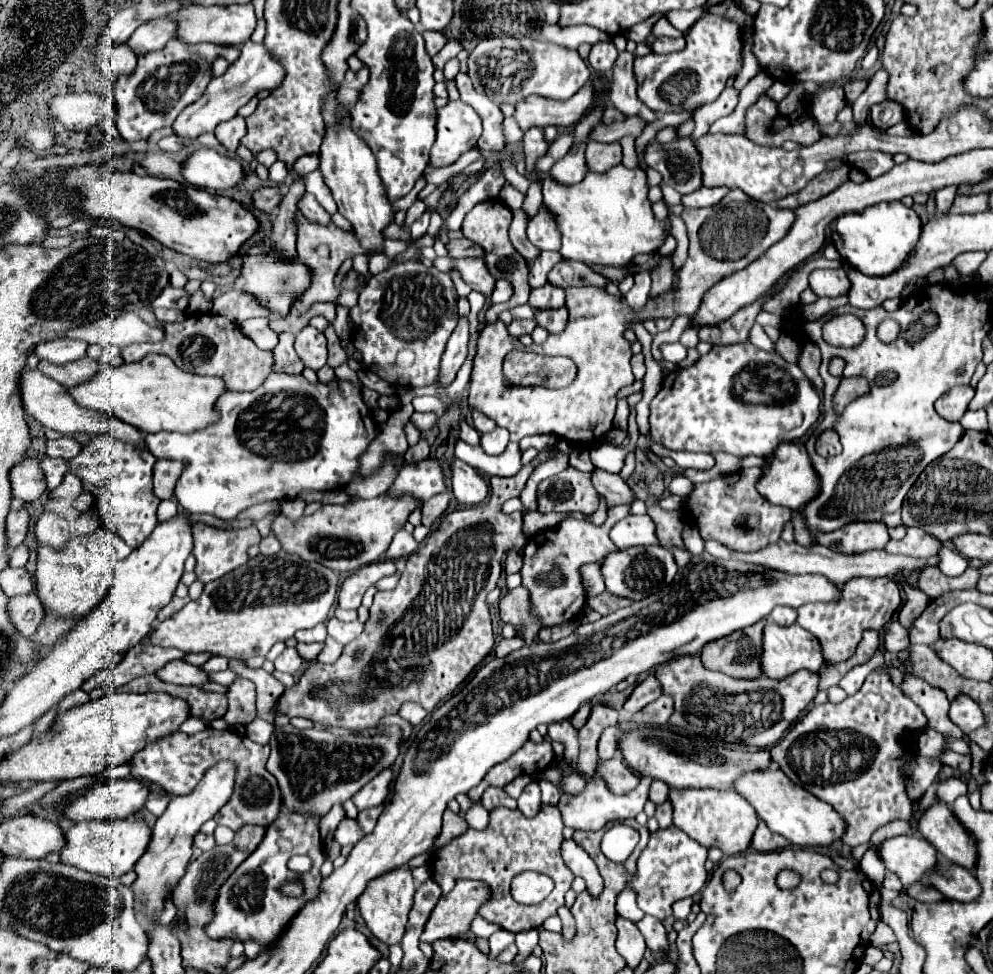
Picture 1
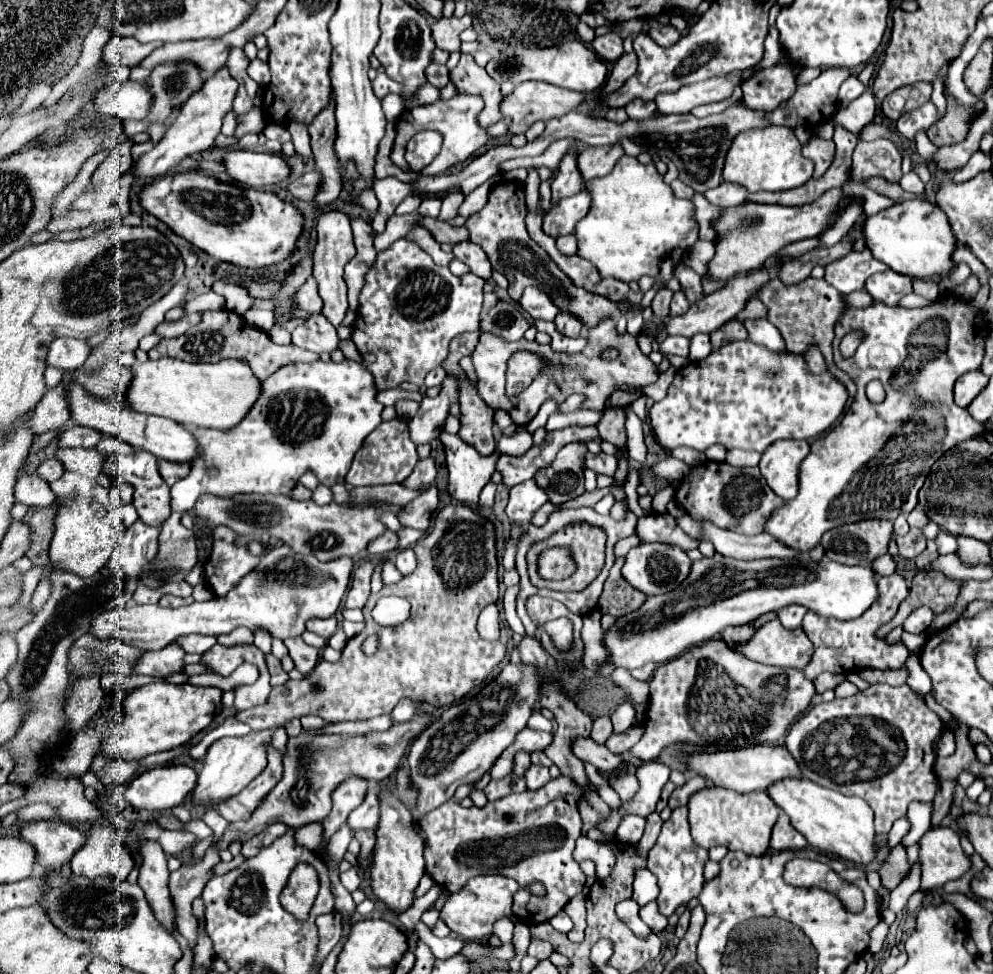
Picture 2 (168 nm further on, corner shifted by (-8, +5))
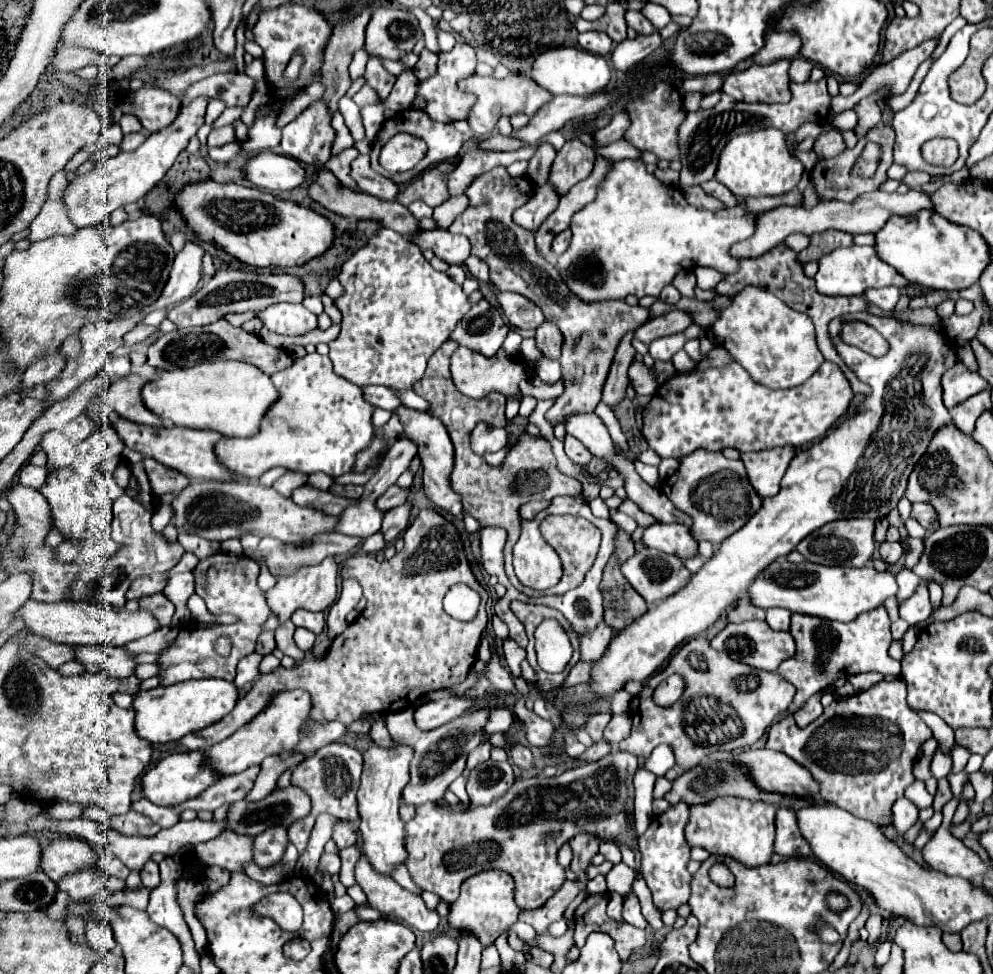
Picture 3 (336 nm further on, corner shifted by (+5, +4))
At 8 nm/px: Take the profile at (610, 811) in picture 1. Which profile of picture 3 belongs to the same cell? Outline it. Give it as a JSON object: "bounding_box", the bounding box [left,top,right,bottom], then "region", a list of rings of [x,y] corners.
{"bounding_box":[644,744,676,776],"region":[[[667,744],[657,746],[652,756],[644,762],[644,768],[652,770],[656,776],[664,776],[664,772],[674,766],[676,766],[675,756],[672,747]]]}

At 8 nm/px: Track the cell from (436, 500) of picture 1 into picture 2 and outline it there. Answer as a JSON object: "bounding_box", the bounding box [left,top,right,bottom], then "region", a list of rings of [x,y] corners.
{"bounding_box":[399,487,439,531],"region":[[[437,487],[427,489],[425,493],[421,493],[421,497],[417,497],[417,501],[409,503],[401,513],[399,513],[399,521],[405,527],[413,527],[413,529],[421,529],[427,531],[429,523],[433,519],[433,513],[439,505],[439,497],[437,497]]]}

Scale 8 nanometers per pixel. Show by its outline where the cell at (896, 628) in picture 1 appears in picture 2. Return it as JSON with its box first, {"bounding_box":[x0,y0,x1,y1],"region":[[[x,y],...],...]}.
{"bounding_box":[903,607,933,635],"region":[[[919,607],[915,609],[903,623],[903,629],[907,633],[913,633],[913,635],[919,635],[919,633],[925,633],[927,627],[931,625],[931,619],[933,619],[933,611],[929,607]]]}

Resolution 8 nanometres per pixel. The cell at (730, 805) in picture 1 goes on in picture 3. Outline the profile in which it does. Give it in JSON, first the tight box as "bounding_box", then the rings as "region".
{"bounding_box":[686,798,776,866],"region":[[[716,798],[708,804],[692,808],[686,826],[686,840],[690,846],[706,848],[716,856],[730,856],[744,866],[762,866],[772,860],[776,836],[776,806],[762,802],[746,802],[742,798]]]}

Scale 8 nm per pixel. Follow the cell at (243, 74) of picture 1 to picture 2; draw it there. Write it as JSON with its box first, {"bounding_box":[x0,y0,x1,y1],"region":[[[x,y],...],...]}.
{"bounding_box":[135,67,239,177],"region":[[[227,67],[219,69],[217,73],[213,73],[211,79],[207,79],[203,83],[203,89],[199,93],[195,93],[183,107],[179,113],[179,119],[175,119],[175,123],[167,129],[165,137],[161,139],[159,145],[155,145],[149,153],[145,153],[135,169],[137,177],[161,177],[165,175],[171,167],[175,167],[183,157],[193,155],[193,153],[201,153],[205,149],[209,149],[215,143],[215,137],[221,131],[223,125],[223,117],[231,111],[233,107],[233,99],[237,95],[239,83],[235,81],[235,77],[229,73]]]}

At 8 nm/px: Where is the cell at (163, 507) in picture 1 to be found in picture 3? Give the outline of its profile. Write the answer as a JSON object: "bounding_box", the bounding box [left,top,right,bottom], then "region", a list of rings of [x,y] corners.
{"bounding_box":[126,574,168,600],"region":[[[150,574],[150,576],[142,576],[138,580],[132,582],[132,586],[126,592],[126,600],[138,600],[146,594],[156,594],[162,592],[162,588],[166,586],[168,574]]]}

